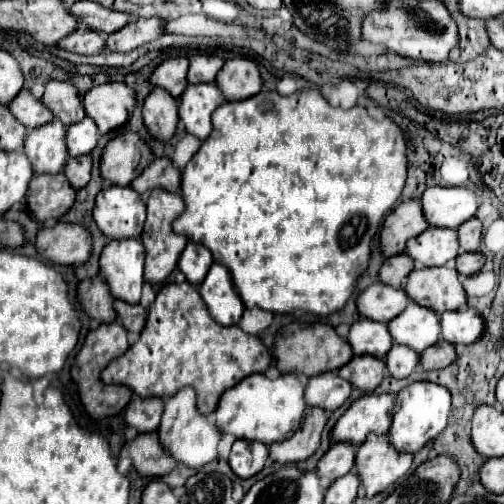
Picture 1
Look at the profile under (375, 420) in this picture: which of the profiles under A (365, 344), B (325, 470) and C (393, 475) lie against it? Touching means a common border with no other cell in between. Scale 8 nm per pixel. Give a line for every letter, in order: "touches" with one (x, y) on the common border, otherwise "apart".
A: apart
B: touches (344, 442)
C: touches (367, 437)

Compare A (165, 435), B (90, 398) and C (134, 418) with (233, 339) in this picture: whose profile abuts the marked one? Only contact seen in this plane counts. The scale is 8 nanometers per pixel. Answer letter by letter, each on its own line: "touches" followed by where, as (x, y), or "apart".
A: touches (195, 399)
B: touches (111, 383)
C: touches (147, 397)

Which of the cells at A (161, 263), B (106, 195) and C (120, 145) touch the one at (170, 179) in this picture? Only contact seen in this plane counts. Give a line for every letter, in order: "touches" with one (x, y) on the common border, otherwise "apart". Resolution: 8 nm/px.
A: touches (162, 189)
B: touches (136, 191)
C: touches (141, 171)

